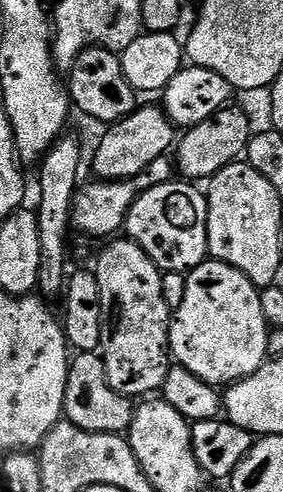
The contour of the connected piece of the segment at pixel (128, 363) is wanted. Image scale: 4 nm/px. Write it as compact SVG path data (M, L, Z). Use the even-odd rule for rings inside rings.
M132 240L110 241L105 251L97 258L95 273L99 280L101 293L101 321L103 323L103 357L107 380L115 392L130 400L141 400L162 389L171 369L169 349L169 324L171 311L167 300L163 300L163 274L158 270L147 252Z

